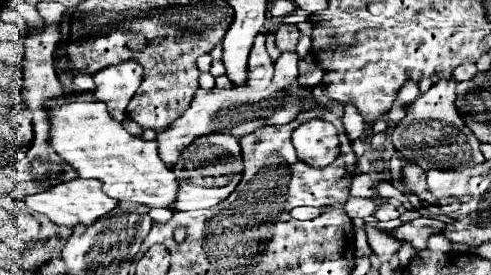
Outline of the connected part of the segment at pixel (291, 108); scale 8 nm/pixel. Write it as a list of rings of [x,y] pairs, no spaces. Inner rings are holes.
[[[199,88],[193,96],[191,106],[187,108],[187,112],[183,112],[165,132],[161,132],[157,136],[157,144],[159,144],[159,156],[167,166],[175,166],[179,152],[191,144],[197,136],[203,134],[211,134],[211,132],[223,132],[223,134],[233,134],[237,138],[241,138],[243,134],[249,134],[265,124],[287,124],[291,122],[301,108],[305,106],[305,102],[311,100],[311,88],[299,88],[299,94],[289,94],[285,92],[283,98],[273,98],[269,100],[269,106],[227,106],[227,100],[213,92],[213,90],[203,90]]]

